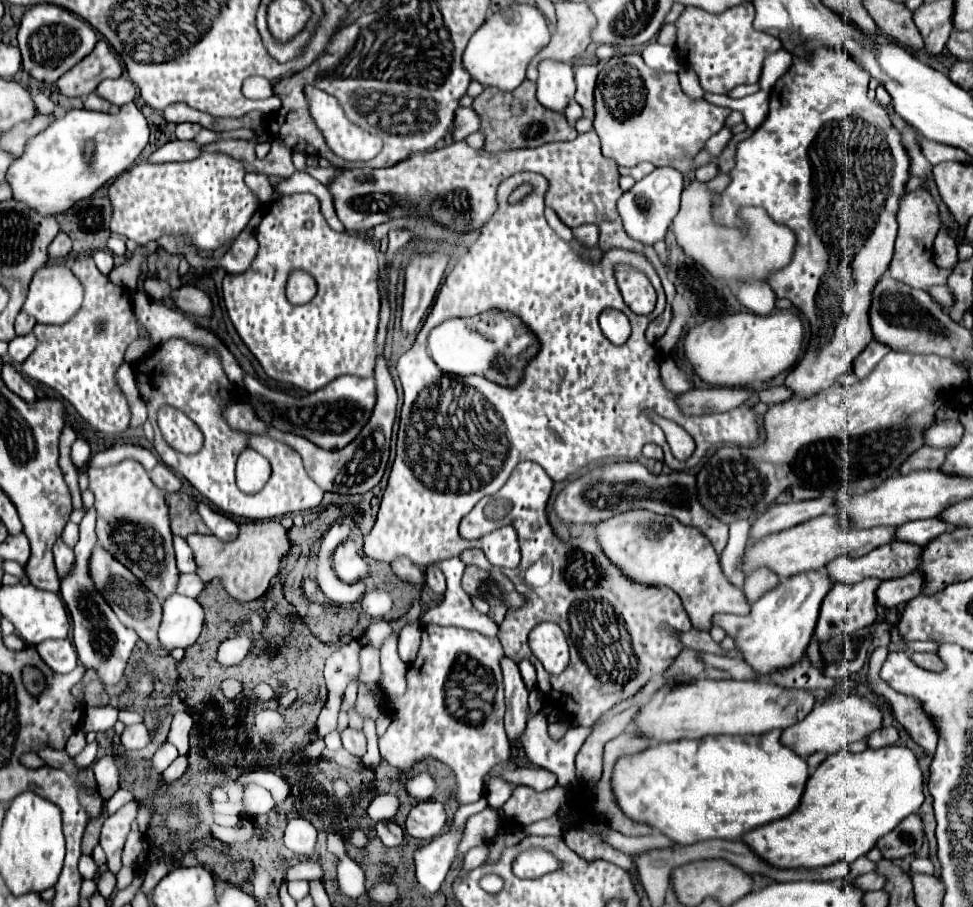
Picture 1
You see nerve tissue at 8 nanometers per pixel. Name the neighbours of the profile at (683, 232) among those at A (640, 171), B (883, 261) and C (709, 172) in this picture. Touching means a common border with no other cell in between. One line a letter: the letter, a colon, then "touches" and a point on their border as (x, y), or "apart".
A: apart
B: touches (775, 222)
C: touches (699, 180)

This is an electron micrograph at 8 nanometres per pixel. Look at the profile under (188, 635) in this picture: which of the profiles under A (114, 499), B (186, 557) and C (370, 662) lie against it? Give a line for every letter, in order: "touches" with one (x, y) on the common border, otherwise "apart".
A: touches (168, 596)
B: apart
C: apart

